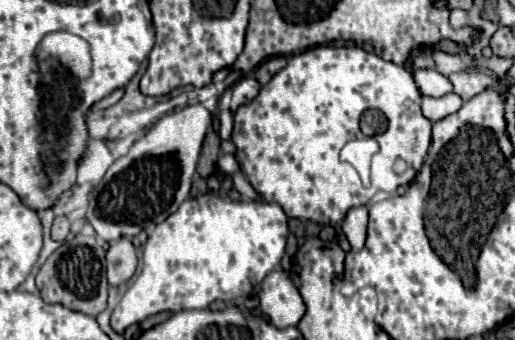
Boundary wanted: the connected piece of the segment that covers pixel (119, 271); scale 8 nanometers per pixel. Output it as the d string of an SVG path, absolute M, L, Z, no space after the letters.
M121 238L107 252L107 278L111 286L123 286L137 270L137 254L131 240Z

